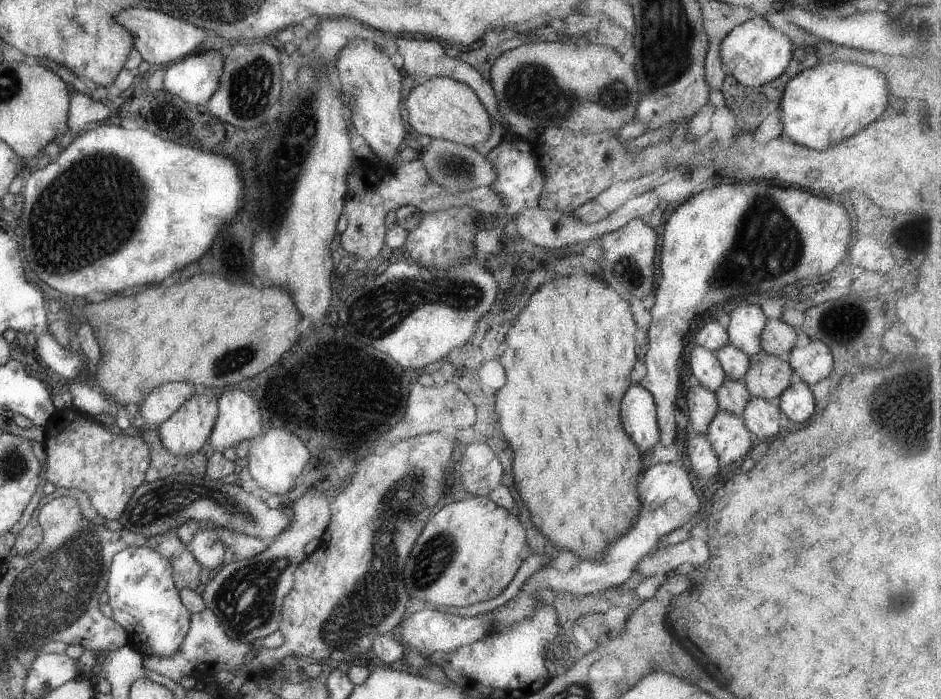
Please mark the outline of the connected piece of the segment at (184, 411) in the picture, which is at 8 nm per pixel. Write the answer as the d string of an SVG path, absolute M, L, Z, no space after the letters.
M199 391L191 398L187 398L187 402L183 402L165 422L157 426L161 446L173 456L185 456L185 454L197 452L207 442L209 434L211 434L211 429L217 418L217 404L218 400L215 398L215 394L211 394L210 391L205 394Z

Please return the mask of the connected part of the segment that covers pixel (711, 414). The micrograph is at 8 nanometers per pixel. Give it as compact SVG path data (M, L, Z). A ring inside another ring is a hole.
M692 381L692 384L687 388L685 398L687 414L689 414L688 423L691 424L697 435L705 435L709 422L715 418L718 411L716 394Z

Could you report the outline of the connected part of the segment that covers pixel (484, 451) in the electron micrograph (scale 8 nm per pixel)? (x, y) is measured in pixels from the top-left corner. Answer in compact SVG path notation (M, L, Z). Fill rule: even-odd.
M467 443L459 467L453 470L463 489L476 497L485 497L500 484L501 474L500 460L491 452L491 447L483 443Z

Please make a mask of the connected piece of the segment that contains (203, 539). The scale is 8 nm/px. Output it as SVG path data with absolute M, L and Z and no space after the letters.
M210 527L199 528L186 547L189 554L195 558L195 562L198 562L202 568L213 570L223 565L225 547Z

